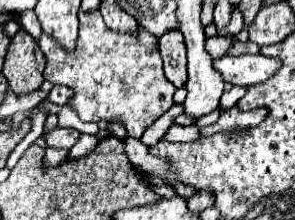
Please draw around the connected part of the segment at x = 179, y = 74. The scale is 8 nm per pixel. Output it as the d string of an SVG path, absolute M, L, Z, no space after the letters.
M168 32L166 36L160 36L160 54L164 60L164 72L166 78L176 86L186 86L188 74L186 74L186 44L184 36L180 32Z

